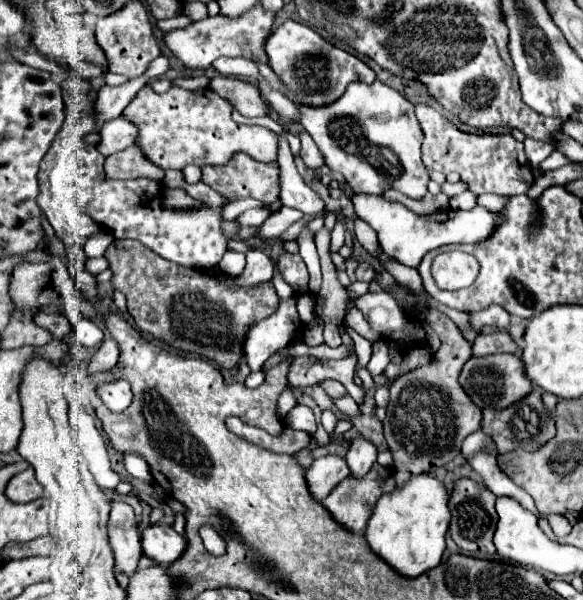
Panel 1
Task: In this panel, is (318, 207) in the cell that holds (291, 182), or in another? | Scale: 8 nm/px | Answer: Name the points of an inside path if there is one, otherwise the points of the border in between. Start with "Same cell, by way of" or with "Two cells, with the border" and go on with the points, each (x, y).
Same cell, by way of (310, 197)

